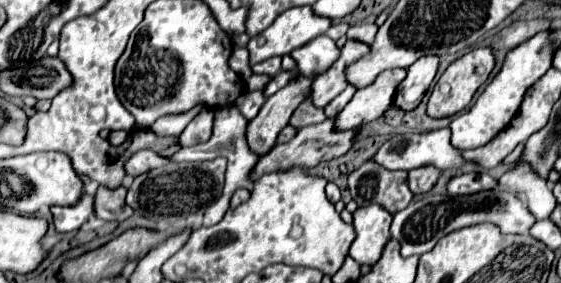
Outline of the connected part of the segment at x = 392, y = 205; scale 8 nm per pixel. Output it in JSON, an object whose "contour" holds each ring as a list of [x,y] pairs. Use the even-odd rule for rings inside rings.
{"contour":[[[371,160],[349,176],[349,190],[357,206],[379,204],[391,214],[409,206],[415,198],[407,184],[407,172],[387,172]]]}

